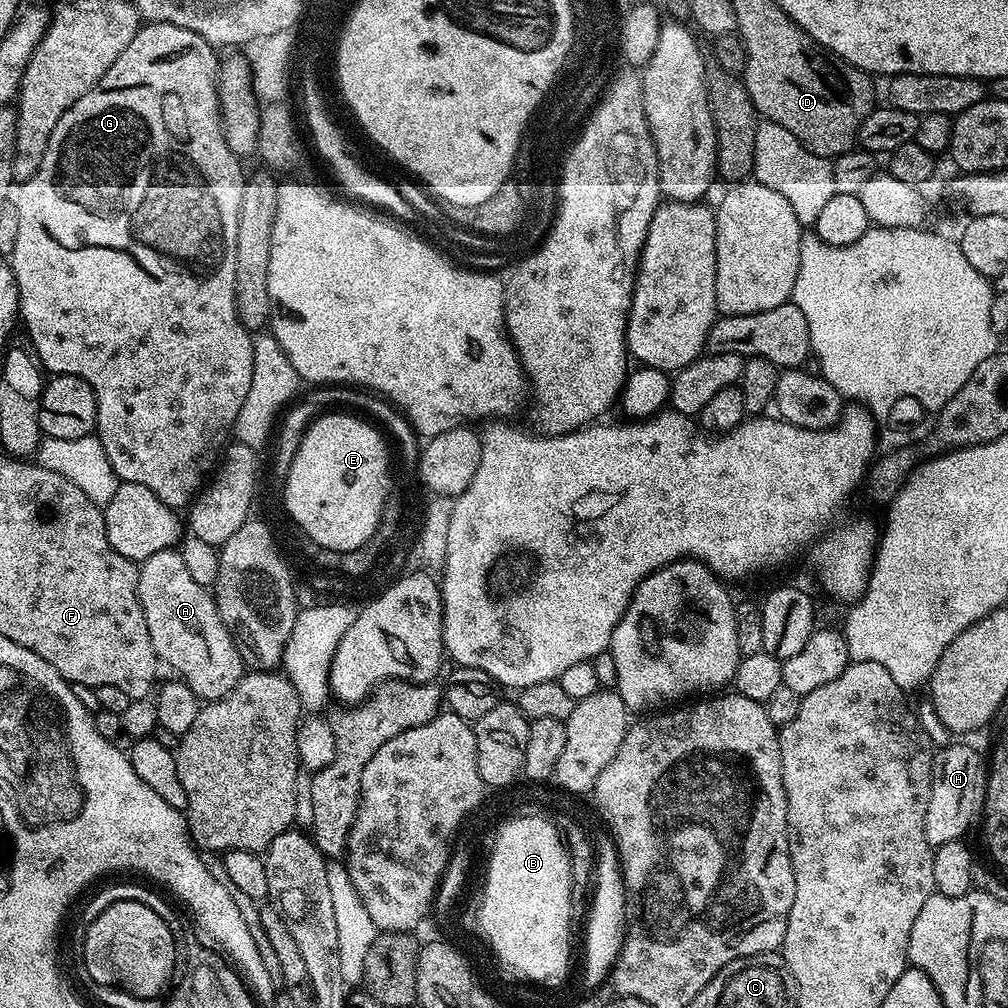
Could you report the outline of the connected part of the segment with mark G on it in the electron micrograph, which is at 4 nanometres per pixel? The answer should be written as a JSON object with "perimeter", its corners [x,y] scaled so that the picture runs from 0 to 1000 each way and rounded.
{"perimeter":[[[160,20],[144,23],[133,34],[129,46],[125,46],[125,50],[121,50],[121,54],[117,54],[113,65],[109,65],[109,69],[105,69],[103,76],[85,93],[81,93],[81,97],[77,97],[77,101],[73,101],[73,105],[69,105],[69,109],[65,109],[65,113],[62,113],[62,117],[58,117],[58,121],[48,138],[46,149],[42,153],[42,161],[38,165],[38,169],[30,178],[23,180],[14,190],[14,207],[18,216],[18,232],[10,253],[10,261],[18,284],[18,292],[20,293],[19,316],[22,318],[22,325],[24,321],[29,335],[32,336],[32,341],[30,340],[31,348],[47,368],[49,365],[49,370],[61,373],[76,373],[81,375],[93,387],[95,392],[94,432],[98,433],[101,438],[101,446],[105,446],[105,454],[109,454],[109,462],[113,462],[116,477],[145,482],[145,486],[153,486],[153,490],[157,490],[157,494],[161,498],[165,498],[176,506],[189,501],[195,489],[203,483],[220,445],[227,439],[228,430],[234,423],[236,407],[240,407],[240,399],[244,399],[244,390],[248,387],[248,375],[252,372],[251,330],[240,323],[240,319],[236,315],[236,308],[232,302],[232,240],[236,236],[236,204],[240,204],[240,185],[244,178],[244,171],[238,168],[239,160],[229,151],[228,145],[225,144],[225,139],[222,136],[218,116],[217,93],[215,91],[218,60],[216,55],[214,56],[214,52],[215,49],[206,44],[204,38],[200,38],[200,34],[196,34],[192,30],[185,30],[185,26],[166,24]]]}

